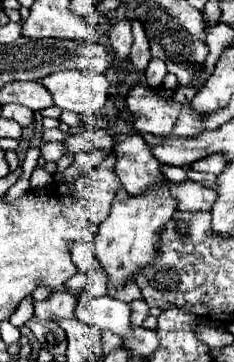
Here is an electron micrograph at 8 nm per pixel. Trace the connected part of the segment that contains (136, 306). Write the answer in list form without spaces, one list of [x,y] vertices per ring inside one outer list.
[[[135,300],[129,306],[131,306],[131,324],[141,326],[149,316],[149,306],[143,300]]]

